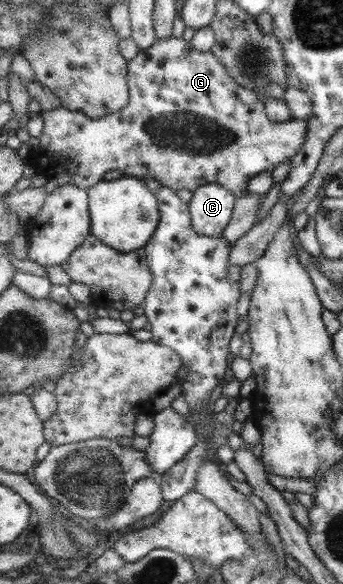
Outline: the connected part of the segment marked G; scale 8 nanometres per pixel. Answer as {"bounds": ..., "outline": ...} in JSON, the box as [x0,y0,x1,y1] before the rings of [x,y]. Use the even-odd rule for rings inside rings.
{"bounds":[27,37,309,198],"outline":[[[182,37],[159,38],[159,42],[149,47],[148,50],[140,50],[137,56],[129,62],[129,88],[131,99],[127,107],[96,120],[90,119],[90,116],[87,116],[86,113],[74,112],[64,106],[41,112],[45,128],[39,138],[38,146],[31,148],[30,158],[27,162],[34,167],[36,174],[46,176],[48,180],[56,181],[57,187],[66,186],[66,184],[76,184],[82,188],[89,189],[94,184],[104,180],[108,170],[120,170],[123,175],[137,177],[142,181],[144,178],[154,178],[154,180],[161,182],[163,186],[174,189],[174,192],[184,190],[184,188],[194,192],[201,186],[206,186],[206,184],[218,183],[226,187],[237,198],[240,198],[252,193],[248,190],[248,183],[250,183],[251,177],[258,176],[262,172],[272,172],[282,162],[291,160],[294,154],[306,144],[306,135],[309,134],[307,132],[309,130],[307,120],[293,119],[284,123],[272,121],[266,111],[265,103],[260,102],[260,98],[256,96],[254,90],[248,90],[238,84],[234,80],[234,76],[230,76],[230,72],[226,70],[225,66],[218,61],[218,58],[212,52],[199,52],[193,48],[190,41],[186,42]]]}

